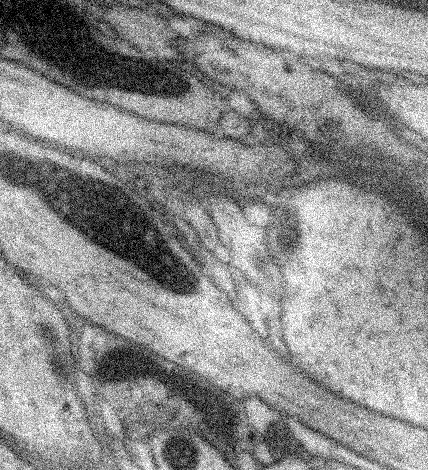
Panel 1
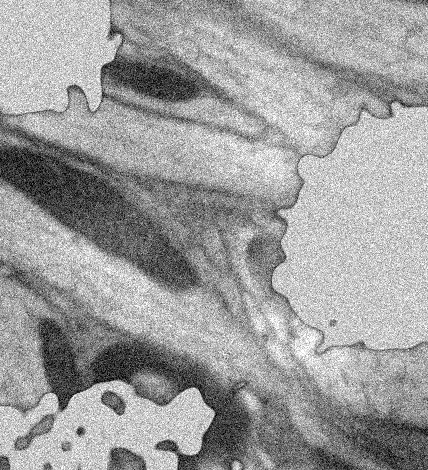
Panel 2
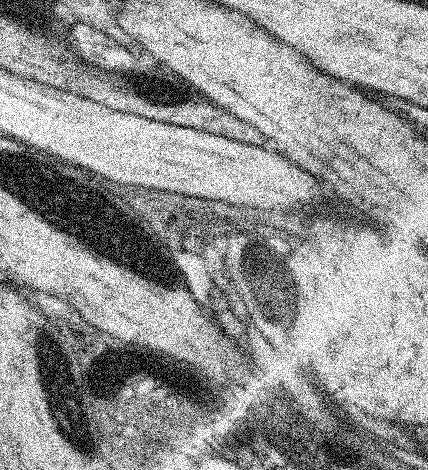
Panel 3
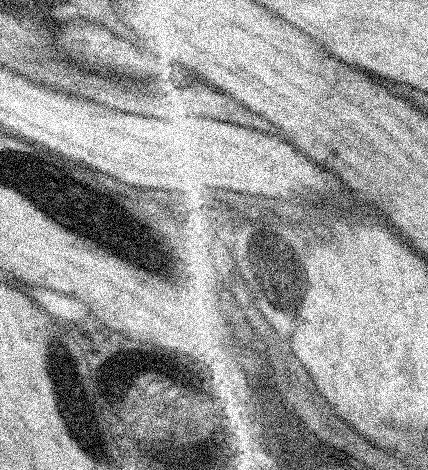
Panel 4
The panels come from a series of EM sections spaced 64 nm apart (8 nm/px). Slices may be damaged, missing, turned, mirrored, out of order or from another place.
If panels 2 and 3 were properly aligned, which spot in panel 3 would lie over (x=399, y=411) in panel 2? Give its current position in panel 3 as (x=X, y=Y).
(x=406, y=404)

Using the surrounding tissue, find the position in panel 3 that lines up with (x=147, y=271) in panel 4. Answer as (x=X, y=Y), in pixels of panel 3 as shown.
(x=138, y=271)

